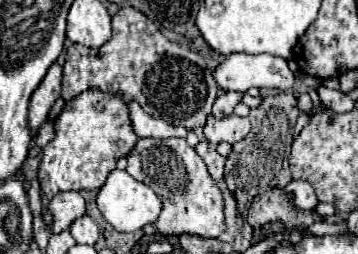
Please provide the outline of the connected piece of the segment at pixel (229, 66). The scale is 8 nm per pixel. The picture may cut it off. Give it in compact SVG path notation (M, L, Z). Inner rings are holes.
M231 53L213 69L213 77L221 89L231 89L231 91L247 91L251 87L269 87L269 89L275 87L275 89L287 91L293 85L293 73L287 67L287 61L275 55Z

